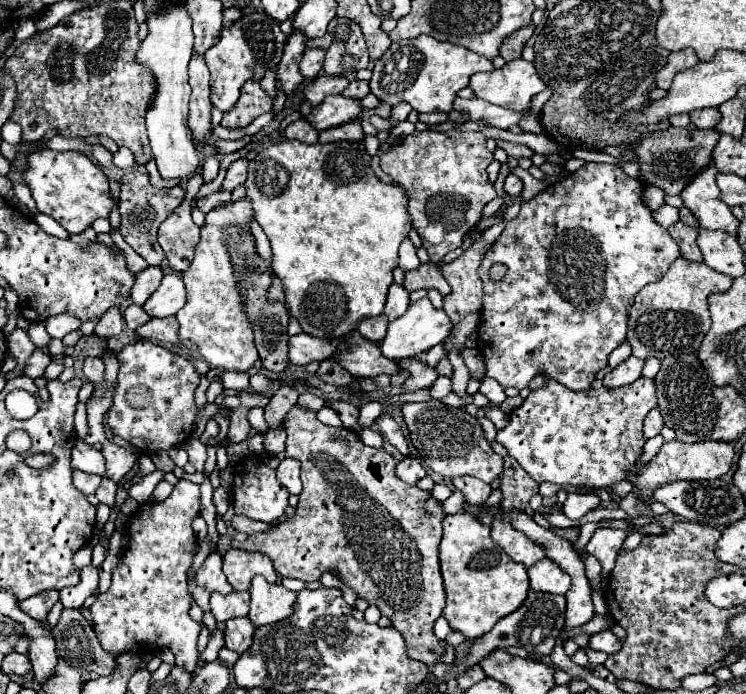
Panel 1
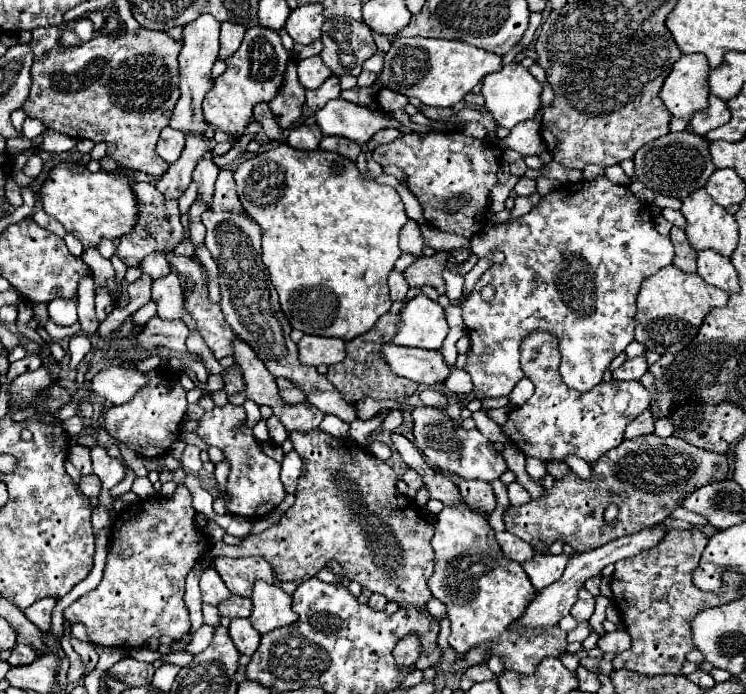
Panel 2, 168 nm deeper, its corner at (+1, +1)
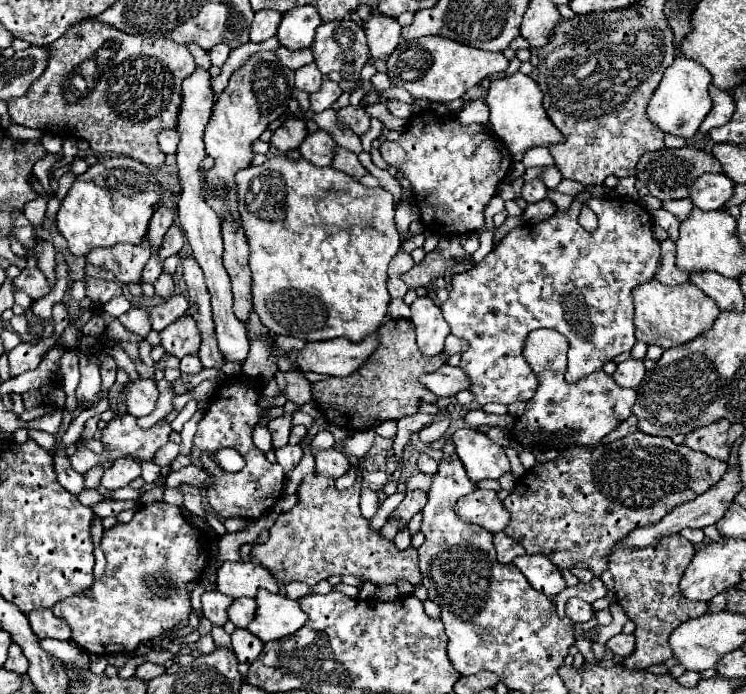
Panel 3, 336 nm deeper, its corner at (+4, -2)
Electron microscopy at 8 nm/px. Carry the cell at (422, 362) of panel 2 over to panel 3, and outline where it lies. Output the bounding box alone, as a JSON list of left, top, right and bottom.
[423,364,471,398]

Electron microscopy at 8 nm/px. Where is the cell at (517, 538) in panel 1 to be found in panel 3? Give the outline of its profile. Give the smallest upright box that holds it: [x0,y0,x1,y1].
[493,532,525,564]

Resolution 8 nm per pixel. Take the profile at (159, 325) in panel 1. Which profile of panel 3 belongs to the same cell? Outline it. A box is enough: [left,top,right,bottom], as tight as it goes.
[161,316,201,358]

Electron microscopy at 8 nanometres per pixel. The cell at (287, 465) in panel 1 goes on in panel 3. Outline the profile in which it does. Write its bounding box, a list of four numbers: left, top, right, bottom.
[275,444,303,472]

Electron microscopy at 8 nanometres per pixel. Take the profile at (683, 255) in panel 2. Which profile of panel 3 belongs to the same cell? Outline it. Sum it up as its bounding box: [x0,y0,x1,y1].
[653,238,689,286]

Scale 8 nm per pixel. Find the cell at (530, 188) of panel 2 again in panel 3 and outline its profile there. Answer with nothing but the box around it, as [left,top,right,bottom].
[523,178,547,204]

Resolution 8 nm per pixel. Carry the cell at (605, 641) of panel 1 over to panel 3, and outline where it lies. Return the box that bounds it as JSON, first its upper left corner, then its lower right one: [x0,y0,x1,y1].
[607,634,635,656]

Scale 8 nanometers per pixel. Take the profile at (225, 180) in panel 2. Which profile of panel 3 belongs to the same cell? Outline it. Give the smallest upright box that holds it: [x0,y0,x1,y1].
[223,222,251,324]

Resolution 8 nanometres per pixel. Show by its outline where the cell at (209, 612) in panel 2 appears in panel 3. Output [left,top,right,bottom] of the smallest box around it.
[211,628,231,650]

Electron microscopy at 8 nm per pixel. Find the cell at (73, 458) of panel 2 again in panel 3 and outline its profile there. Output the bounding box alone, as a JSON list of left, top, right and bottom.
[71,414,171,474]

